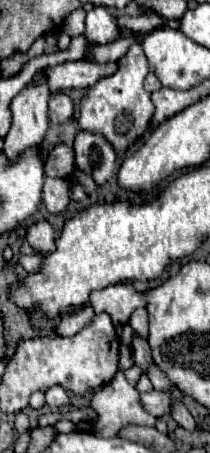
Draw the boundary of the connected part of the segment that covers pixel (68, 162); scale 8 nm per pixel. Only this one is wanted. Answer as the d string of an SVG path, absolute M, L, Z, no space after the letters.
M57 144L45 162L45 174L47 176L57 176L57 178L65 178L71 174L75 166L75 156L73 156L73 148L67 144Z

